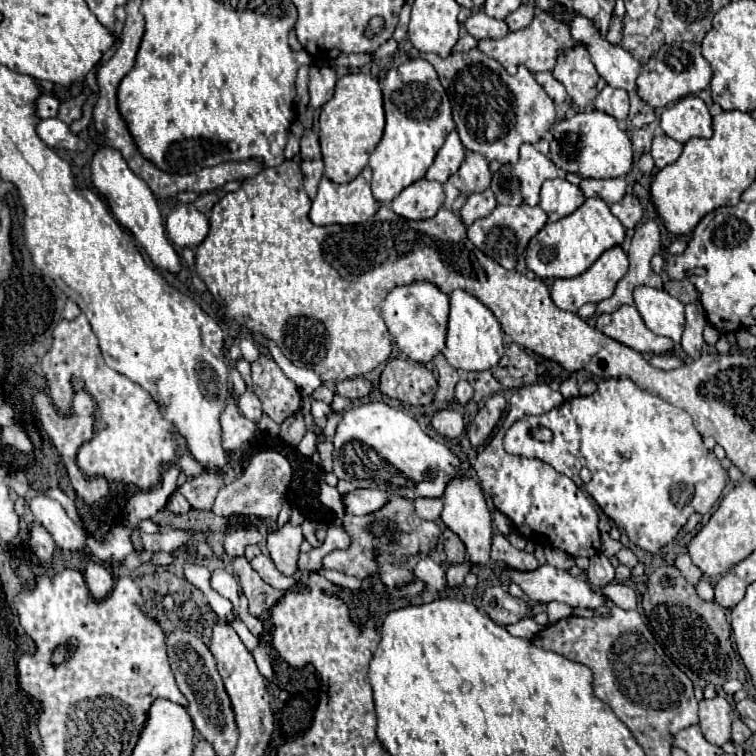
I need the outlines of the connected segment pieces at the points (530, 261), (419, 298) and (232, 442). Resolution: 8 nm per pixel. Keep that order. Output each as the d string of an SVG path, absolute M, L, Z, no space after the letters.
M586 199L574 213L560 221L550 221L534 235L526 249L526 267L542 279L578 277L582 275L606 249L622 245L622 223L610 213L610 207L602 199Z
M418 281L412 285L396 287L382 303L382 319L394 337L398 349L416 363L426 365L434 355L444 349L446 323L448 323L450 299L436 285Z
M232 397L228 399L228 407L222 413L220 421L222 421L222 431L224 431L224 437L222 437L224 449L228 449L228 451L238 449L242 443L250 441L250 437L254 437L258 431L258 425L254 421L240 415Z

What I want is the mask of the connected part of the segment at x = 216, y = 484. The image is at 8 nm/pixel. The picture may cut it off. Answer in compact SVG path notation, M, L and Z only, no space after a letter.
M206 471L206 473L200 473L200 477L192 477L190 481L186 481L180 487L180 493L188 499L192 509L208 511L208 509L212 509L216 493L220 491L222 485L224 485L222 475Z

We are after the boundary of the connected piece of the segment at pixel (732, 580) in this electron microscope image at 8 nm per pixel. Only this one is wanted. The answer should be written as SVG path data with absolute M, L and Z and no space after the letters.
M726 573L718 579L714 591L716 591L716 603L726 607L726 609L732 609L736 603L742 601L744 593L746 593L746 581L742 581L740 577L736 577L734 573Z

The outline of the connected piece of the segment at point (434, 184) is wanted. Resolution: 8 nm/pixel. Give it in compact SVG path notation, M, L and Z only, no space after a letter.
M420 179L406 187L390 205L406 219L430 219L444 203L444 191L438 181Z

